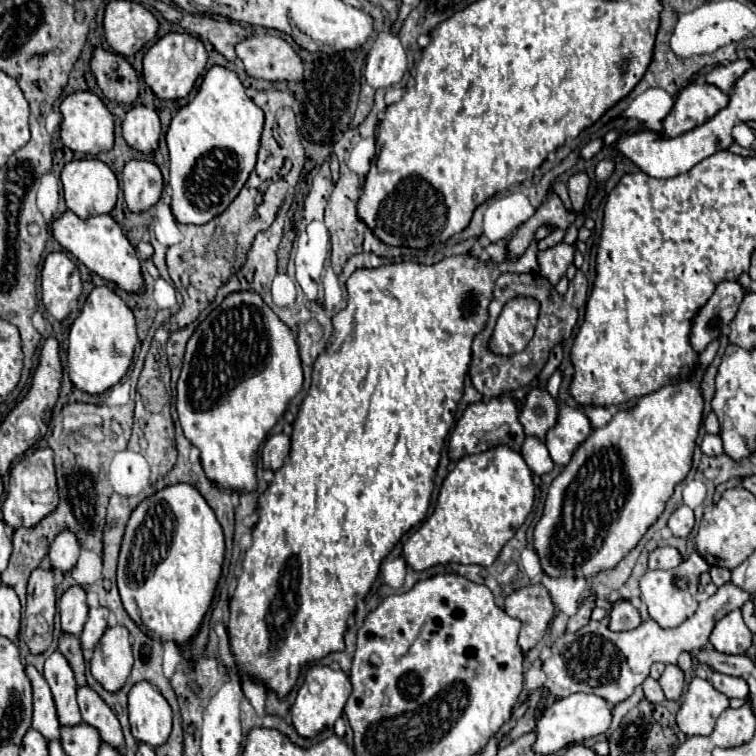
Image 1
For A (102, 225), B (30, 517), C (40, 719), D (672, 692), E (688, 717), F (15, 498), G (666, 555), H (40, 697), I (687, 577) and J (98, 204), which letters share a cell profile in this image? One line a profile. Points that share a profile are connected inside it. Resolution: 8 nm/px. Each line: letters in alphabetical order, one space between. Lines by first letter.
A
B F
C H
D
E
G
I
J

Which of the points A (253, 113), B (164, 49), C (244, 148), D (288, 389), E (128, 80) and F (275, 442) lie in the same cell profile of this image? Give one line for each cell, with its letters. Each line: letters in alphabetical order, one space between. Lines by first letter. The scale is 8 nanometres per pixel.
A C
B
D
E
F

